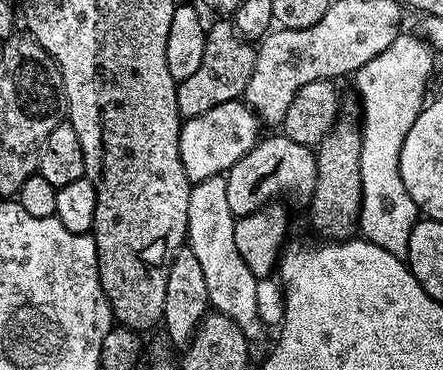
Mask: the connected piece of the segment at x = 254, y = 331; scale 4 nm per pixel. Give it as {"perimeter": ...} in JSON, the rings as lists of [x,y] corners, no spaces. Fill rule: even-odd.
{"perimeter":[[[225,177],[209,178],[195,182],[188,196],[188,228],[186,236],[188,249],[196,252],[204,281],[208,287],[210,305],[219,314],[234,320],[250,344],[262,338],[262,322],[258,319],[258,286],[260,280],[244,264],[240,252],[236,252],[234,223],[236,219],[232,208],[228,208],[228,188]]]}

